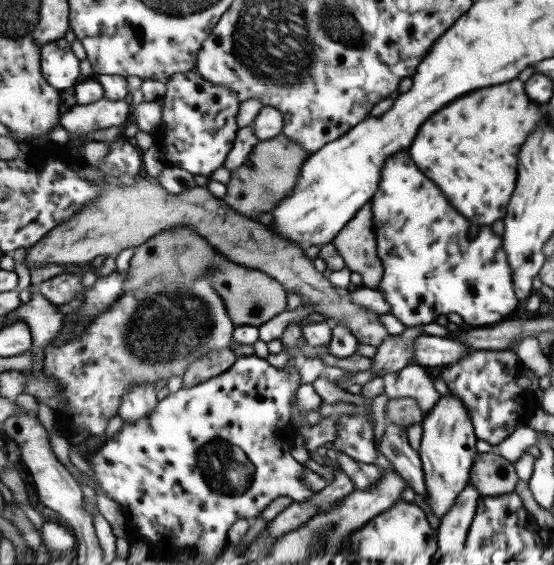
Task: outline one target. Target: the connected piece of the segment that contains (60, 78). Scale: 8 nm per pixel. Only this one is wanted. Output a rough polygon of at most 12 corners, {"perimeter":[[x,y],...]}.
{"perimeter":[[66,38],[46,44],[43,73],[63,90],[82,80]]}

